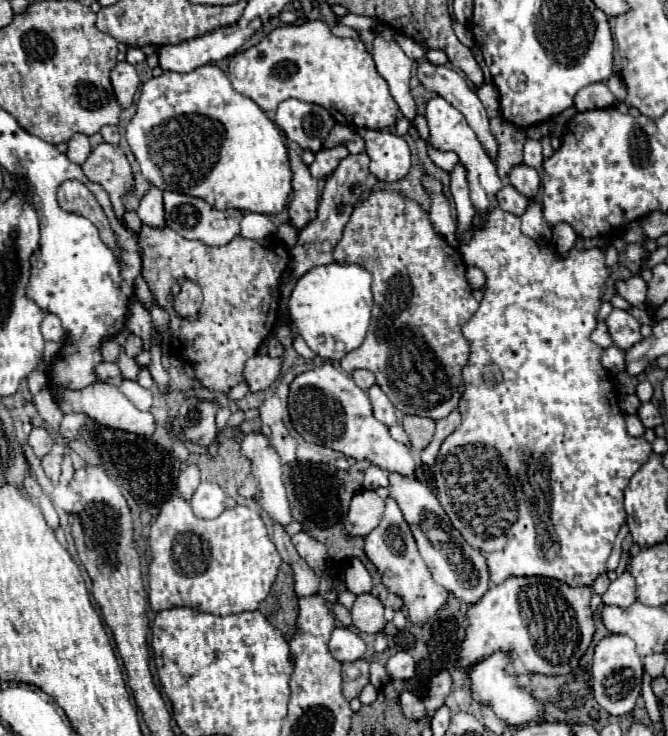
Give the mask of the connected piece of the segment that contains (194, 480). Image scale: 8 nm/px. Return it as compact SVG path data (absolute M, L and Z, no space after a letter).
M186 465L178 477L178 493L184 497L184 499L190 499L192 493L196 491L200 483L200 469L198 465Z

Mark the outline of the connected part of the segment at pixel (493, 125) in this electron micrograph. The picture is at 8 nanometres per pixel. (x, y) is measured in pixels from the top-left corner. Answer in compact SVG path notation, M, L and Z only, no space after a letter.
M502 117L490 119L490 129L492 129L494 137L500 143L498 159L496 159L498 175L500 175L500 179L506 181L510 169L514 165L520 165L522 163L522 149L524 149L526 133L524 133L524 129L518 129L516 125L510 125Z

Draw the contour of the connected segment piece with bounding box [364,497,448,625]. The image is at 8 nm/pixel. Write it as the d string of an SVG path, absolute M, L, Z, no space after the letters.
M386 497L386 509L380 525L364 537L364 551L368 559L378 567L378 573L382 575L382 583L386 585L386 589L404 599L404 605L408 607L408 617L416 625L426 623L446 603L448 591L442 585L438 585L426 569L426 563L418 553L412 531L406 519L402 517L402 511L398 509L398 503L392 497Z

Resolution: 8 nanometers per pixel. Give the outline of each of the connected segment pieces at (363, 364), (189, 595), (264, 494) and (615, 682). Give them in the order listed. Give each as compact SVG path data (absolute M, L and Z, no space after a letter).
M374 191L364 203L356 205L350 221L346 223L344 231L342 231L342 239L338 241L336 249L334 249L334 261L336 263L342 263L342 265L348 265L348 263L356 263L356 265L362 265L370 275L372 275L372 293L374 293L374 307L372 307L372 319L370 319L370 329L368 329L368 335L364 339L364 343L354 349L352 353L348 353L340 365L346 373L352 373L354 369L368 369L376 375L376 383L378 387L388 395L388 399L394 403L394 407L398 407L404 415L418 415L418 417L430 417L430 419L442 419L446 415L450 415L456 407L458 407L458 401L460 401L460 395L462 395L462 367L466 365L468 361L468 355L470 355L470 347L468 347L468 341L464 339L462 335L462 325L476 313L478 309L478 301L472 297L472 289L466 281L466 275L464 275L464 261L462 261L462 255L458 249L450 247L434 229L432 229L432 223L428 219L428 213L414 201L402 197L400 193L388 193L388 191Z
M174 495L162 505L148 539L152 553L148 583L154 611L184 605L212 615L254 611L270 593L282 563L260 513L246 505L234 505L220 517L206 521L192 513L188 501Z
M248 433L242 439L242 455L250 461L252 473L258 483L256 501L270 517L270 521L288 527L294 517L290 513L290 503L282 483L282 463L278 453L272 449L268 439L258 433Z
M612 633L598 641L592 661L592 693L602 709L610 715L624 715L634 709L634 703L642 687L642 661L636 653L636 645L630 637Z

